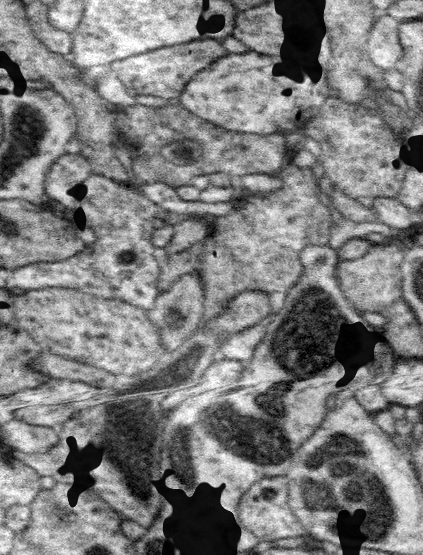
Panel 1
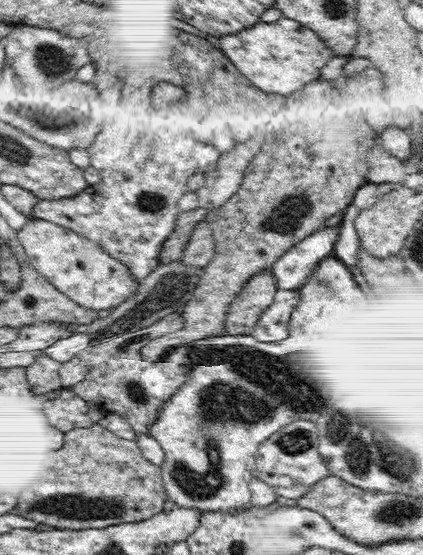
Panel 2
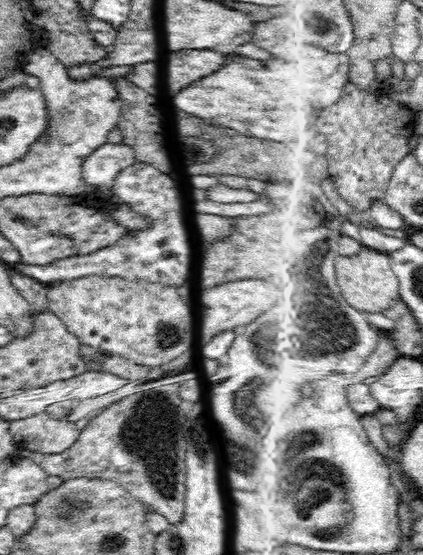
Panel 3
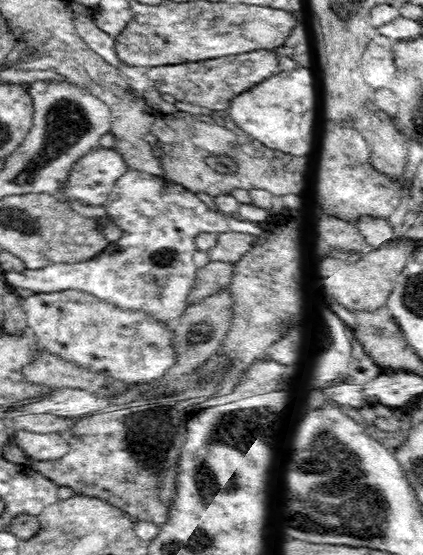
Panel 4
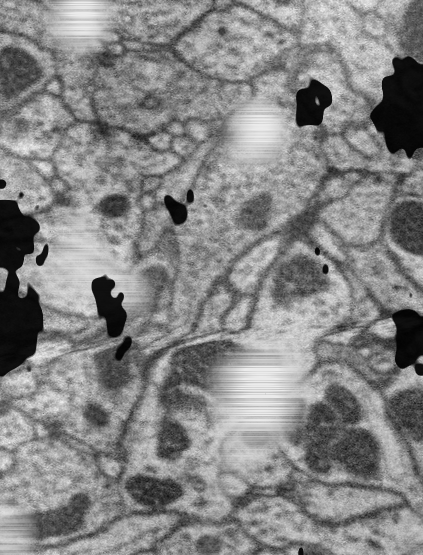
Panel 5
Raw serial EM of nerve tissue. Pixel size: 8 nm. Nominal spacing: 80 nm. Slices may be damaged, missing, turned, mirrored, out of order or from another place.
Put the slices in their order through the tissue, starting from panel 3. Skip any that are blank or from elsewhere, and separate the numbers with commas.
3, 1, 4, 5, 2

